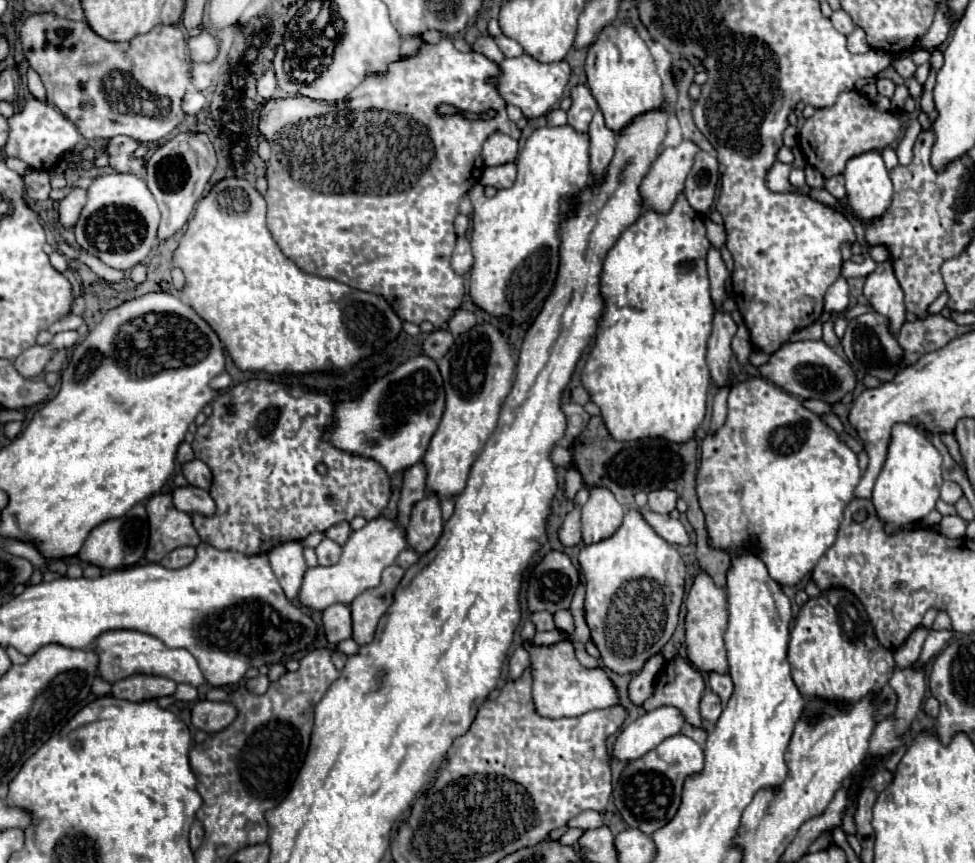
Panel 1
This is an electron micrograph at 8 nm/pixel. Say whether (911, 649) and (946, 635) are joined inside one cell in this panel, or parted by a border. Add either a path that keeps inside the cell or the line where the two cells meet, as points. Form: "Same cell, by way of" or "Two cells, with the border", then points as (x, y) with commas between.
Two cells, with the border (915, 663), (918, 661), (918, 658), (922, 653), (922, 648), (924, 642), (926, 641), (926, 638), (928, 637), (929, 629)

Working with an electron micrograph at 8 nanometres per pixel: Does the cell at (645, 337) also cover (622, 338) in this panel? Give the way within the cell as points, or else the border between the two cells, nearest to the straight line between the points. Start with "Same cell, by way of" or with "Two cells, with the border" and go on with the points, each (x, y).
Same cell, by way of (633, 333)

